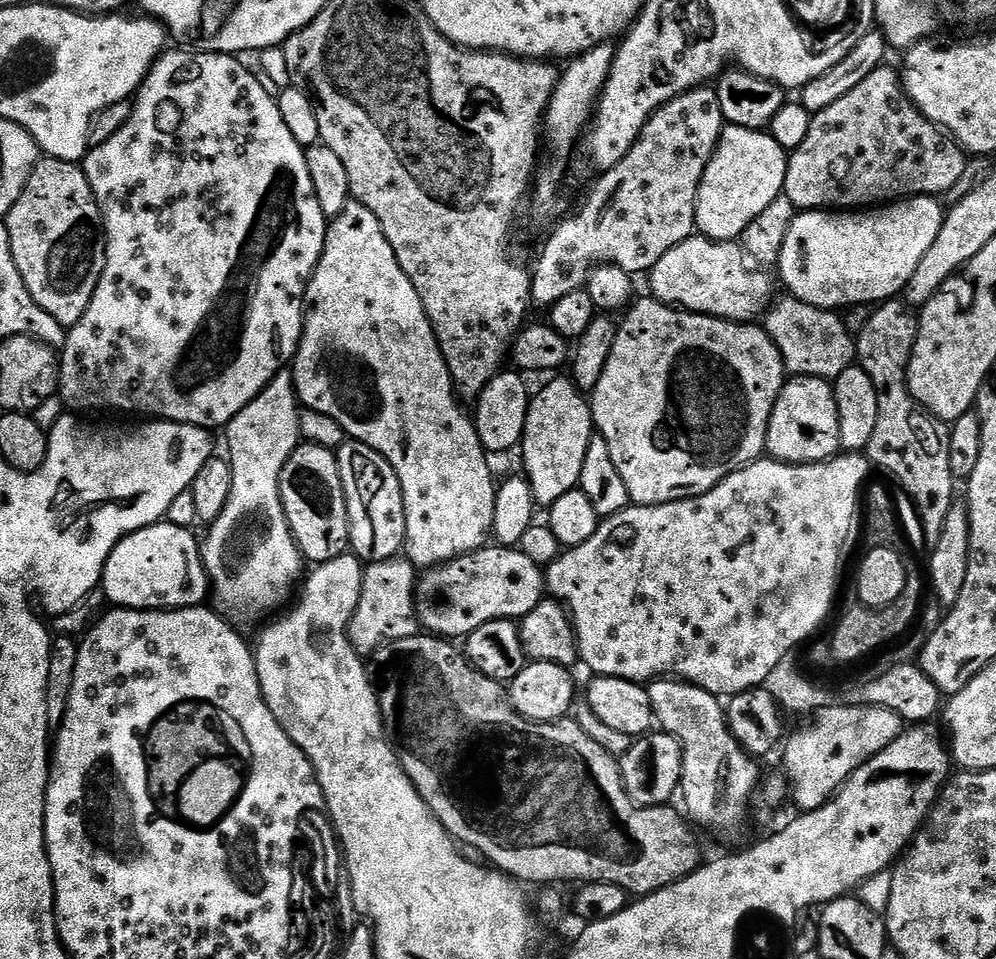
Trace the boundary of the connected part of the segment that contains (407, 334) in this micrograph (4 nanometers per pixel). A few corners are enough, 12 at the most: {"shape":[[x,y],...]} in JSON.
{"shape":[[331,217],[296,399],[398,474],[406,556],[489,543],[497,481],[414,282]]}

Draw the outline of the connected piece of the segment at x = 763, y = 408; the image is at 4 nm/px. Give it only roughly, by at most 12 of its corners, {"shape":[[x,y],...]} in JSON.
{"shape":[[655,298],[590,394],[633,505],[765,455],[763,327]]}

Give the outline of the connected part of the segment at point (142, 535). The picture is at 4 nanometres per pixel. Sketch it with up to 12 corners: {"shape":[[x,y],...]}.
{"shape":[[169,522],[118,542],[109,605],[171,610],[210,596],[202,544]]}

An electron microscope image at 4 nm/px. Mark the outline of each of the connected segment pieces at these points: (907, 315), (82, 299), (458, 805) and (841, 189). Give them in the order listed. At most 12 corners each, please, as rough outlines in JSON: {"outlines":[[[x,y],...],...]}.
{"outlines":[[[883,301],[855,337],[878,390],[866,455],[912,496],[927,543],[954,503],[948,432],[912,397],[920,322]],[[41,159],[6,213],[32,300],[78,323],[106,266],[83,167]],[[435,634],[380,713],[440,825],[535,886],[702,863],[575,719],[525,720]],[[876,68],[811,117],[782,193],[864,210],[951,193],[965,153]]]}

